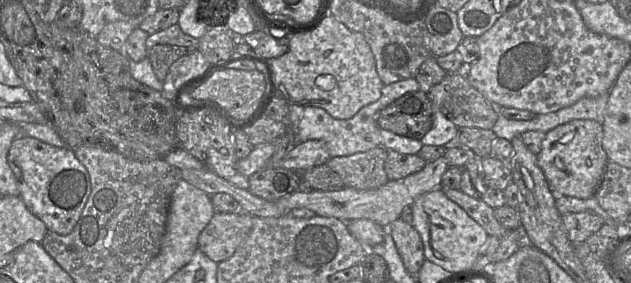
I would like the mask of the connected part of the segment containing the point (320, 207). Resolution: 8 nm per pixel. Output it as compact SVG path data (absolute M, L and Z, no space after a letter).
M441 156L436 161L427 163L421 171L399 180L389 180L376 189L358 190L344 187L338 191L296 191L283 196L276 203L282 215L290 214L296 208L306 208L318 216L334 217L344 222L366 219L383 228L389 228L395 220L400 218L403 209L411 206L417 197L440 188L442 175L448 167L446 159Z

